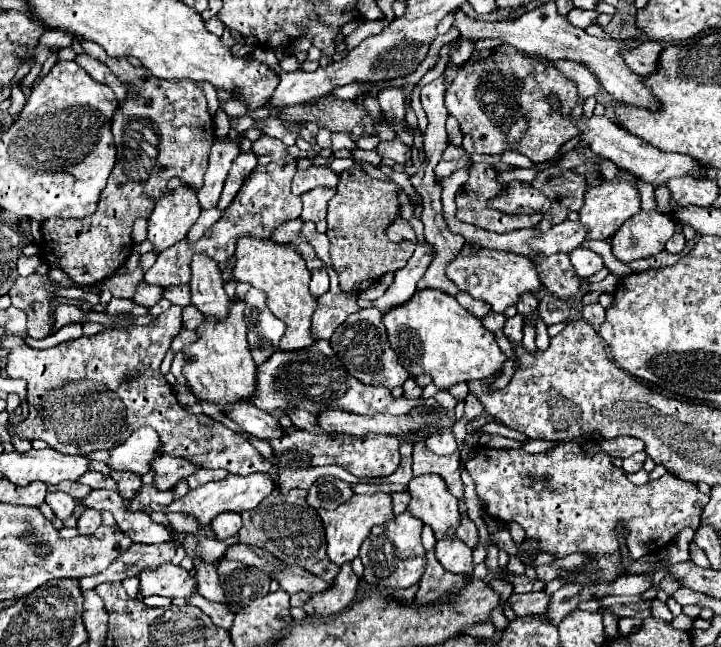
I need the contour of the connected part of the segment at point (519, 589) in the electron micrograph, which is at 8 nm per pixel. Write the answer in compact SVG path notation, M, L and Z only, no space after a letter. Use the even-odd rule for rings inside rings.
M500 569L500 577L496 573L488 573L488 581L492 579L500 579L504 583L510 583L514 587L514 593L526 593L526 591L542 591L544 589L544 581L540 581L538 577L536 579L530 579L526 575L516 575L516 573L510 573L508 569Z

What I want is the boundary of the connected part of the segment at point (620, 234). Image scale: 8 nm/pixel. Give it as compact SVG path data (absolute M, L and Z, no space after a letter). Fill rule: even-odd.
M640 211L632 215L610 239L612 255L630 265L636 259L652 257L664 251L666 241L674 235L676 223L660 211Z

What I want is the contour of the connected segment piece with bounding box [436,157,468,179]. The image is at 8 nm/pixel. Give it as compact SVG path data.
M462 157L462 159L451 161L441 160L438 163L438 167L436 167L436 177L438 177L438 179L444 179L444 177L452 175L456 169L466 167L466 165L468 165L468 157Z

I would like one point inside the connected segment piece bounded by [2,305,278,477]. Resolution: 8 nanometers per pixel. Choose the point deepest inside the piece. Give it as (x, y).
(91, 393)

